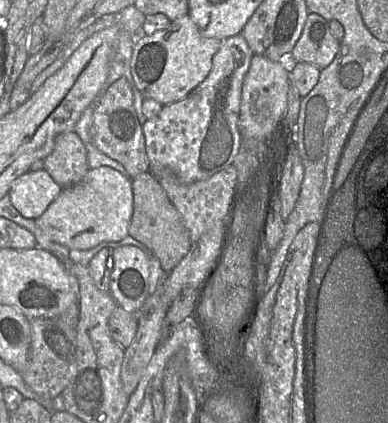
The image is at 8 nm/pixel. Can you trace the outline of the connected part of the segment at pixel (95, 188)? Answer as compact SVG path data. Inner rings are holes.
M101 166L90 169L79 183L63 188L35 222L52 241L69 250L88 250L102 242L121 241L128 236L132 214L132 178Z

